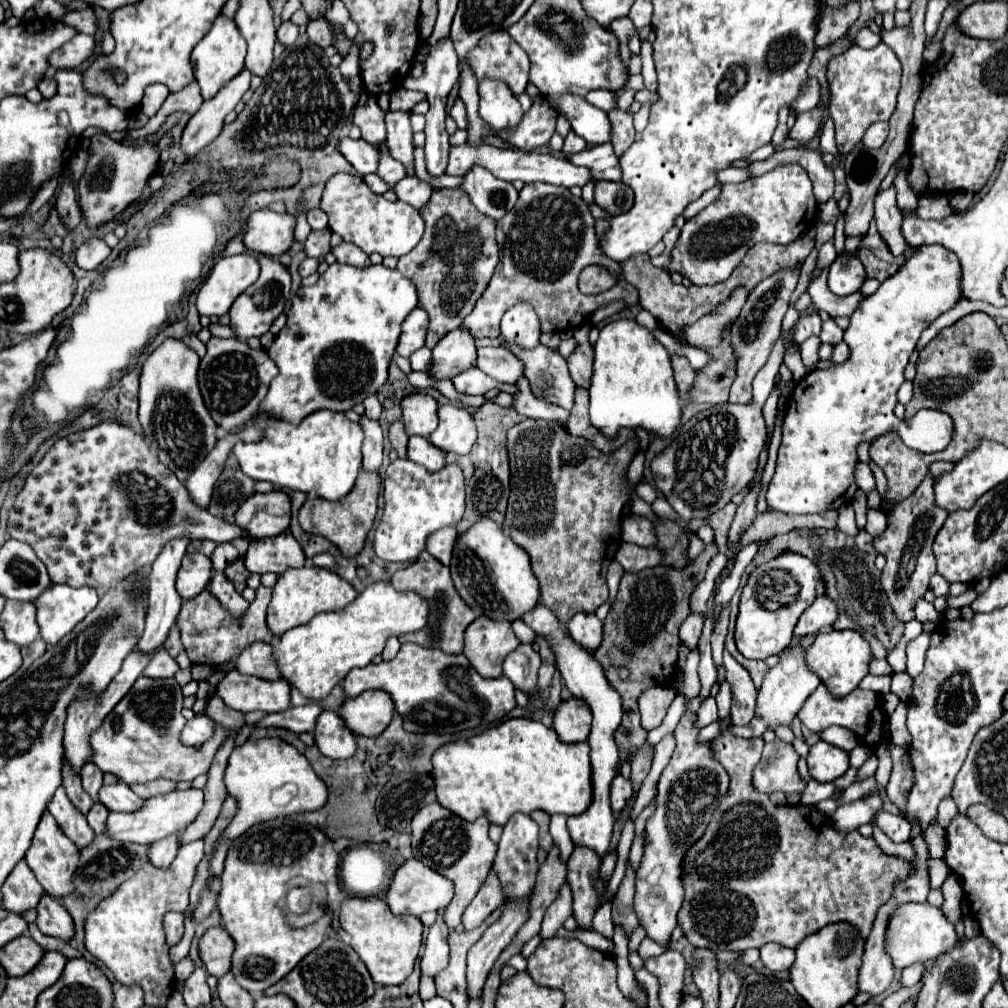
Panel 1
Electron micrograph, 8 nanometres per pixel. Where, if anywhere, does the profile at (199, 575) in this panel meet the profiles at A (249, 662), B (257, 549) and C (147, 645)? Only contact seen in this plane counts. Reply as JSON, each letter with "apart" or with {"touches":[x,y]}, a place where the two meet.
{"A":"apart","B":"apart","C":{"touches":[176,577]}}

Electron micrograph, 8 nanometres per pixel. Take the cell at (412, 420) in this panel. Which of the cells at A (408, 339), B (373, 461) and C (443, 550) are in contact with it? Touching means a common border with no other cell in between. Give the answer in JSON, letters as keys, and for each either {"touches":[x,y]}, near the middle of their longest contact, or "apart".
{"A":"apart","B":"apart","C":"apart"}

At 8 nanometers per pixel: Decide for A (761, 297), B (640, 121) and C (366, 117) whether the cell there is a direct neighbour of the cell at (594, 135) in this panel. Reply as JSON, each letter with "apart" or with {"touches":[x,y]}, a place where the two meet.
{"A":"apart","B":"apart","C":"apart"}

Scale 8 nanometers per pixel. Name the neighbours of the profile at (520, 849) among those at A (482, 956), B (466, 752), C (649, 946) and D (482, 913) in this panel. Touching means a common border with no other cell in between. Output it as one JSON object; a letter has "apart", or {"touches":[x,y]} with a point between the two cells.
{"A":{"touches":[519,898]},"B":{"touches":[516,813]},"C":"apart","D":{"touches":[501,884]}}

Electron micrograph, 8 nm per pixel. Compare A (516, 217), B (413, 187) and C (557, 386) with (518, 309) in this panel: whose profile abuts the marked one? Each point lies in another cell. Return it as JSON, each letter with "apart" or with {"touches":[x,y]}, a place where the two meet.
{"A":{"touches":[516,303]},"B":"apart","C":{"touches":[521,346]}}

